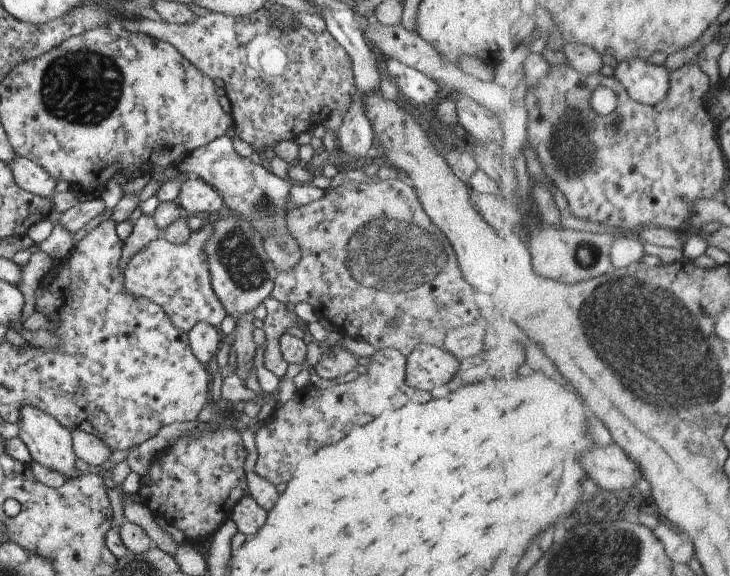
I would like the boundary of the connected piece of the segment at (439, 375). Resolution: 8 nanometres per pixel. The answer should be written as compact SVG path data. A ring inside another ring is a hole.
M419 343L406 355L406 384L423 391L439 388L453 378L459 363L453 354L442 348Z

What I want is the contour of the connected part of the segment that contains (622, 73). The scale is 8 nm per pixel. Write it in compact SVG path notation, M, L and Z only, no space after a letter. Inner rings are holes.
M641 56L617 63L613 76L626 86L632 99L649 106L658 105L670 94L671 77L667 68L653 65Z

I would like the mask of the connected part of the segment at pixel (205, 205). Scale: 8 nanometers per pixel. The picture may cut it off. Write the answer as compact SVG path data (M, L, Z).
M189 178L179 186L175 202L182 213L189 215L199 212L214 213L224 211L224 203L216 190L200 178Z

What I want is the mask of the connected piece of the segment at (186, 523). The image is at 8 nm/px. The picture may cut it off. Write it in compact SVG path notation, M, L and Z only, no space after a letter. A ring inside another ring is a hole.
M225 417L217 423L215 430L205 432L199 438L179 436L172 445L153 457L140 475L141 484L136 492L141 506L181 530L184 538L189 538L193 543L200 543L209 534L212 535L229 518L235 503L248 494L244 468L251 463L251 459L242 445L240 435L229 421L230 417Z

